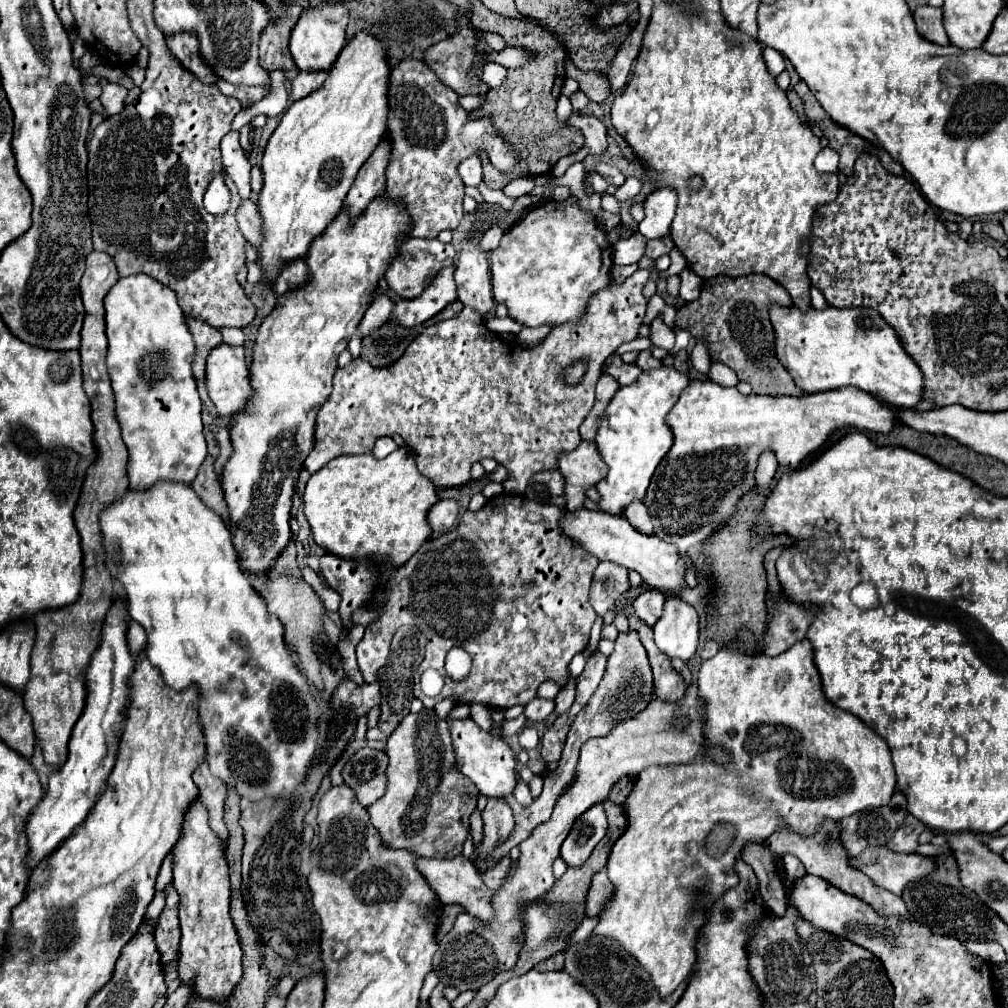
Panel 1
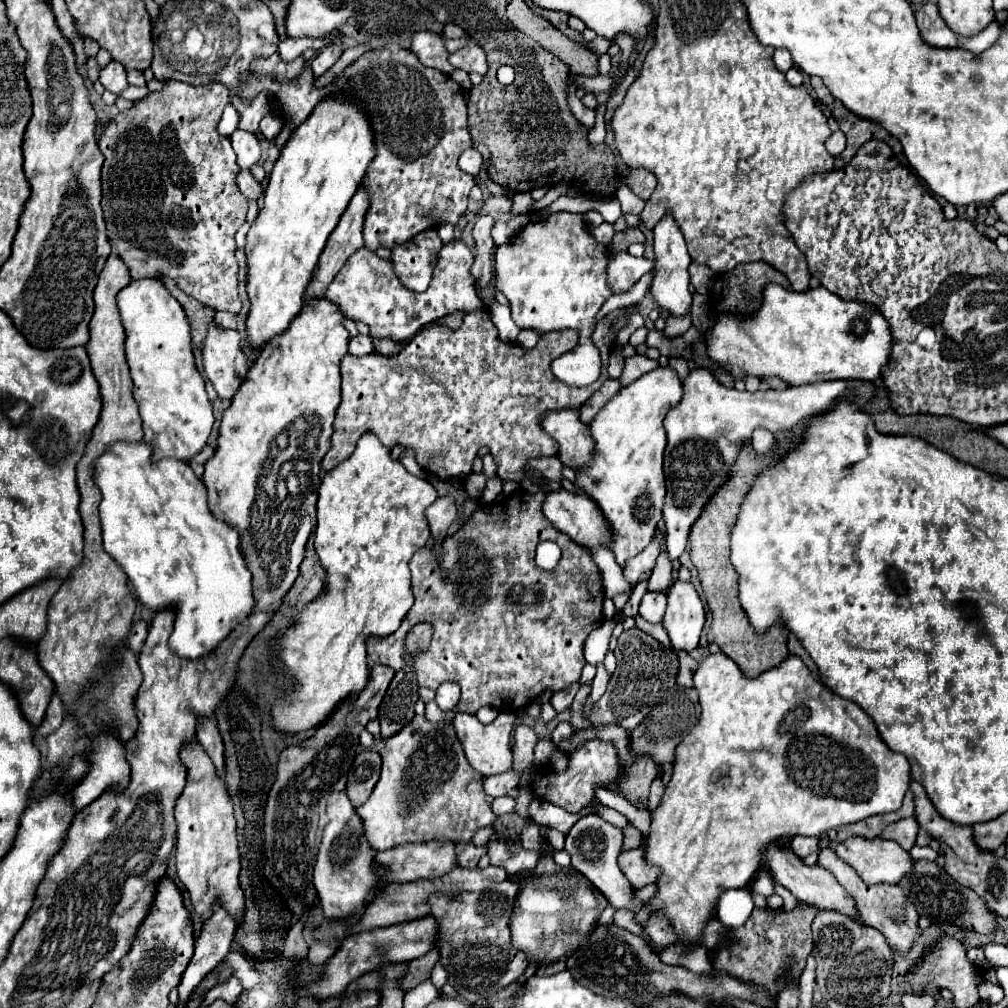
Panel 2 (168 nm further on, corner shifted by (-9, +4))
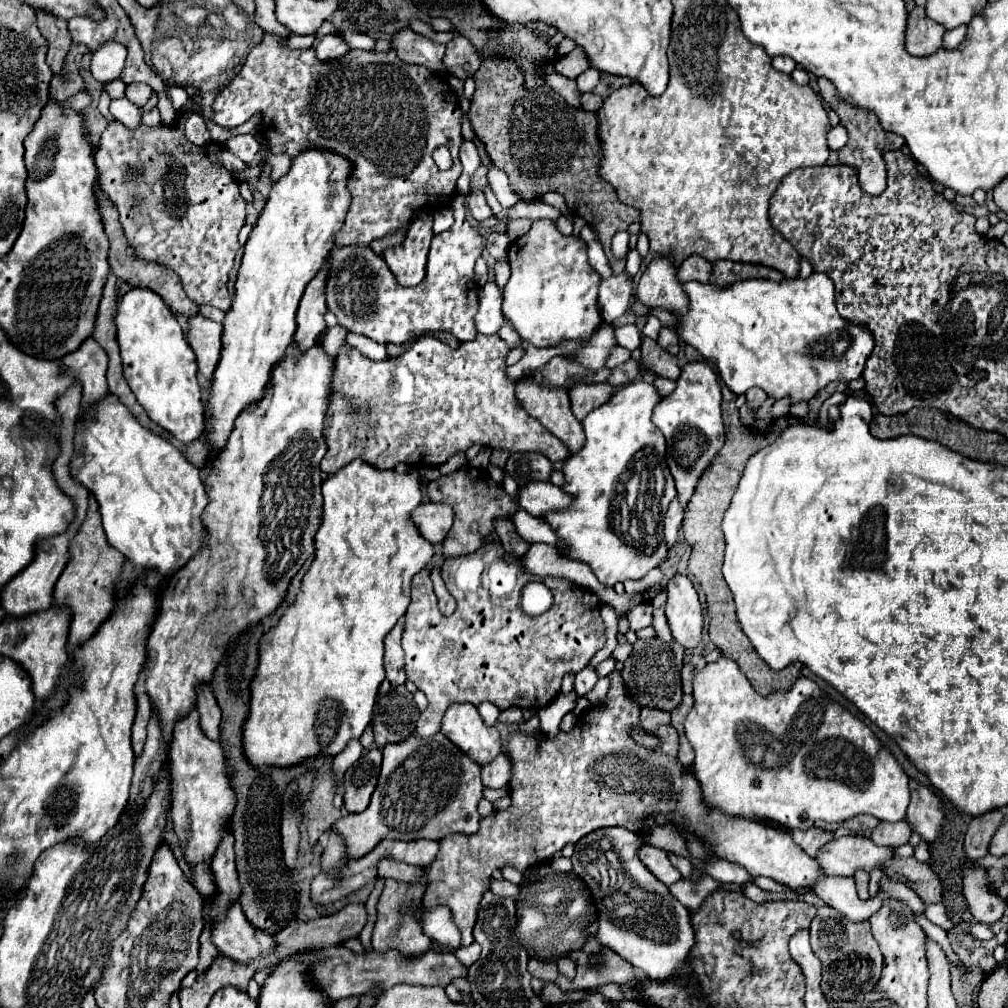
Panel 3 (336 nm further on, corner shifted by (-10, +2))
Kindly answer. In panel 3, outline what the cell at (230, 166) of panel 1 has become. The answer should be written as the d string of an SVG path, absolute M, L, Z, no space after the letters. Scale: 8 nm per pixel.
M253 133L231 137L231 139L227 141L227 147L229 147L229 151L231 151L233 155L237 155L237 157L239 157L243 163L247 163L247 165L255 159L257 151L261 149L261 145L259 145L259 141L257 141L257 137L255 137Z

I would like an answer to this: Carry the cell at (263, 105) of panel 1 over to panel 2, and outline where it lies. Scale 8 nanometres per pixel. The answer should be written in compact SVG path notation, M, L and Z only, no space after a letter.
M288 37L288 41L284 39L284 41L280 41L280 45L278 45L278 53L280 53L280 59L282 61L286 61L286 63L292 63L292 61L296 61L300 55L302 55L302 51L306 51L306 49L322 49L324 47L324 43L320 43L320 41L310 41L310 39L300 39L300 41L296 41L296 39L290 39Z

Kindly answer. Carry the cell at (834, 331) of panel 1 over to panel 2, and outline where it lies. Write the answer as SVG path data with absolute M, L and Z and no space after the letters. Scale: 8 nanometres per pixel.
M766 285L764 301L758 313L752 319L738 319L724 315L708 331L708 355L720 363L734 377L742 379L744 375L756 377L780 377L790 385L808 385L832 379L860 379L876 381L882 375L882 369L888 365L892 351L892 333L886 317L874 309L874 305L842 301L838 295L826 291L824 287L808 289L806 293L786 291L780 285Z

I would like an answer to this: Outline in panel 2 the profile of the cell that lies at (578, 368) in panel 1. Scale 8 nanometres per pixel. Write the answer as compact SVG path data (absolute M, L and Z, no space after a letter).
M556 211L550 213L546 219L530 221L524 225L524 229L518 231L518 235L500 245L496 249L496 289L506 295L512 309L512 319L520 329L536 329L540 333L548 331L560 331L560 329L576 329L580 339L578 347L566 355L562 355L554 365L556 377L572 387L586 387L592 385L600 377L600 351L596 351L596 345L592 341L594 325L596 325L596 313L600 307L612 297L612 289L608 285L608 261L610 261L610 249L594 239L590 233L584 217L580 213L568 213L568 211Z

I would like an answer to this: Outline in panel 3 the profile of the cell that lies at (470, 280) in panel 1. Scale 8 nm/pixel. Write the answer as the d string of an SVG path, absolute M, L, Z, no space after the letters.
M475 187L469 189L467 209L471 211L471 215L473 215L475 221L485 221L485 219L489 219L489 217L493 215L493 213L491 213L491 207L489 207L487 201L485 201L483 191L481 191L481 189L475 189Z

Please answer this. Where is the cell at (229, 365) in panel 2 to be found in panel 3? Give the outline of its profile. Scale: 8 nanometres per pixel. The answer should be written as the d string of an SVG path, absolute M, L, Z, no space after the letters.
M203 315L189 317L189 331L187 341L195 351L199 373L205 379L213 377L217 361L221 357L221 323L205 319Z

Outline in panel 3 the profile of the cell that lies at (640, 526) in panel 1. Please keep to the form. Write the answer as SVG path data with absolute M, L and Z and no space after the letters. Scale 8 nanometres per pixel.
M657 591L653 597L653 629L655 629L655 637L659 637L661 641L667 643L673 641L673 635L665 619L665 591Z

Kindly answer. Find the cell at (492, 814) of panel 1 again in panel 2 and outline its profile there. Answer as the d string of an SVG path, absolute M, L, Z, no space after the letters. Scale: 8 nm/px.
M512 769L502 773L502 775L494 775L494 777L486 777L484 779L484 791L490 797L506 797L512 787L518 787L520 781L520 773L514 773Z

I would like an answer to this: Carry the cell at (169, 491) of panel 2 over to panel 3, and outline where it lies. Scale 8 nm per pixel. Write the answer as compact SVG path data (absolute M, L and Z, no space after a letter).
M105 395L101 401L77 415L73 445L74 454L69 465L71 475L95 495L107 541L131 559L137 569L151 567L161 575L173 575L179 571L199 551L205 535L201 513L207 505L207 493L201 471L191 465L169 441L141 427L117 395Z

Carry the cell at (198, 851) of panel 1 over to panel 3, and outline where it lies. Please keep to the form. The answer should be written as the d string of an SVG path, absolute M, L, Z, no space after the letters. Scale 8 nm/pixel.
M197 709L189 711L175 723L169 745L169 773L171 773L171 815L175 831L181 839L185 861L193 867L201 861L211 861L221 841L227 821L235 809L235 795L225 775L225 757L219 743L213 743L201 727Z

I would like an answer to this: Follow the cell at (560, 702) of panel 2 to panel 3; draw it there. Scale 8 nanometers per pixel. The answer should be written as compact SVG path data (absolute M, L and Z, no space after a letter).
M587 665L583 671L579 671L579 673L575 675L575 685L573 685L573 689L575 689L579 695L585 695L587 691L591 691L591 689L595 687L597 681L599 681L597 667Z

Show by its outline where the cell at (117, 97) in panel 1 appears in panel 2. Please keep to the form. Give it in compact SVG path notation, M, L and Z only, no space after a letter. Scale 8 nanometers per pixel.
M110 61L104 69L100 69L100 83L114 95L120 95L128 87L126 69L118 61Z

